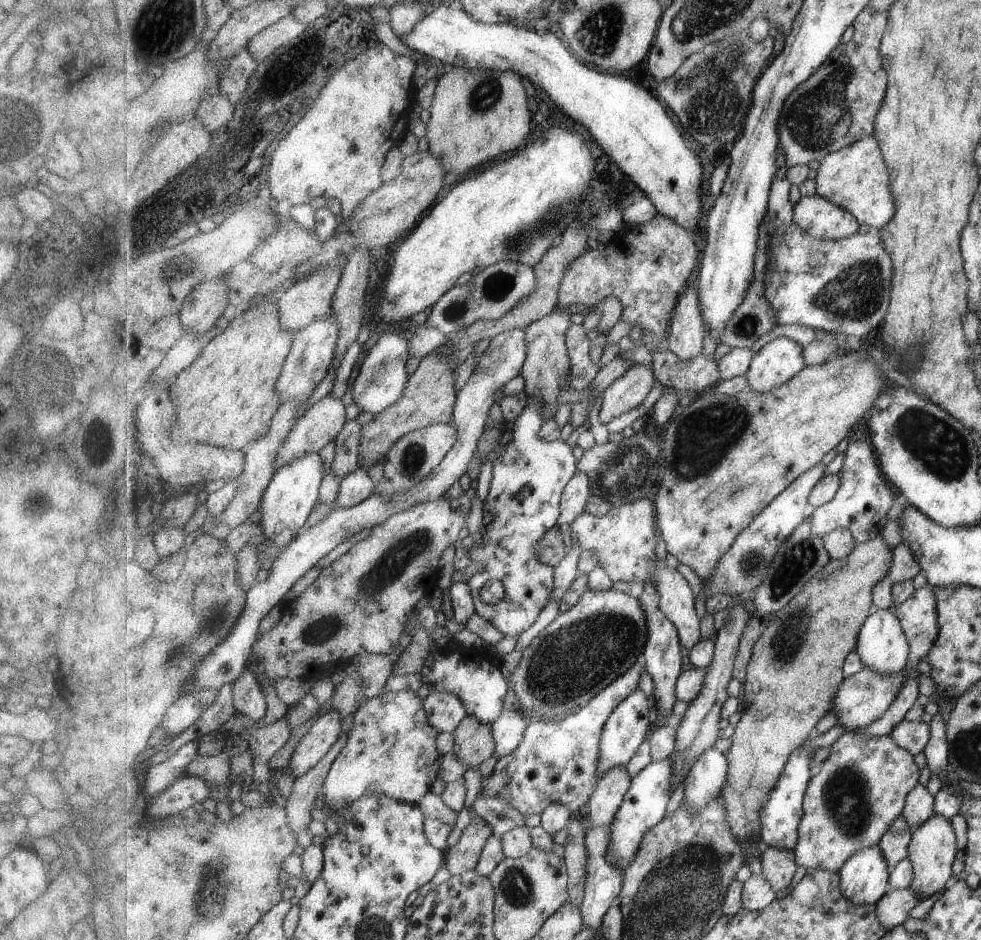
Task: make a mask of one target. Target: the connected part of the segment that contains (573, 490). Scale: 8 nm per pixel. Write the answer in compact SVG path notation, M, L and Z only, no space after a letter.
M578 472L572 479L562 496L562 513L557 525L566 528L573 524L581 514L586 512L586 506L592 496L591 480L587 474Z

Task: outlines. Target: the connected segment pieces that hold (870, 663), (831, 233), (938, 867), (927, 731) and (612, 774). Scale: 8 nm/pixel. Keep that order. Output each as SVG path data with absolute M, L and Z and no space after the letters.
M874 609L858 636L856 651L863 664L879 674L899 674L906 670L910 658L910 641L894 609Z
M817 194L803 196L794 205L795 224L819 240L843 240L859 232L859 221L851 211Z
M935 815L927 822L912 832L912 841L909 845L908 857L914 863L914 881L911 888L919 894L921 900L926 900L937 892L945 892L947 882L953 876L953 862L957 856L957 834L951 824L951 819L943 815Z
M903 720L890 734L907 752L917 756L925 752L931 742L931 726L921 720Z
M617 766L617 768L605 774L603 778L600 778L595 794L591 796L590 801L587 803L589 818L587 825L591 828L595 828L595 826L610 826L614 822L621 804L623 804L625 795L631 788L631 783L632 778L629 776L625 766Z

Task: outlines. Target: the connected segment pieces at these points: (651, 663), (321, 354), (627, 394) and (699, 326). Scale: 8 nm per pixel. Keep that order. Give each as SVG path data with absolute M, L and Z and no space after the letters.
M647 582L643 586L641 595L638 597L639 602L643 603L643 610L646 610L648 640L642 663L646 671L650 674L654 682L653 695L656 701L658 714L661 716L671 716L673 714L673 706L677 704L676 684L681 674L683 674L683 645L679 638L677 626L667 618L667 615L659 608L659 592L655 588L653 582Z
M329 313L322 321L312 322L305 330L294 332L294 342L285 361L282 376L278 380L278 393L281 404L297 398L299 402L306 402L313 394L317 385L329 374L329 368L335 359L335 348L339 340L339 324L335 316Z
M639 363L633 364L631 368L615 380L602 394L601 410L599 420L604 426L609 424L613 418L621 416L641 406L653 386L658 382L653 372L653 365L643 366Z
M695 277L679 298L668 330L667 349L677 354L683 362L701 356L703 340L705 340L706 326L697 284L697 277Z

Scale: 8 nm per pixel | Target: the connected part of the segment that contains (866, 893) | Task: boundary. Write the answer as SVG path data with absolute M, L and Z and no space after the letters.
M880 846L859 850L839 873L843 894L859 906L875 906L891 889L890 866Z

